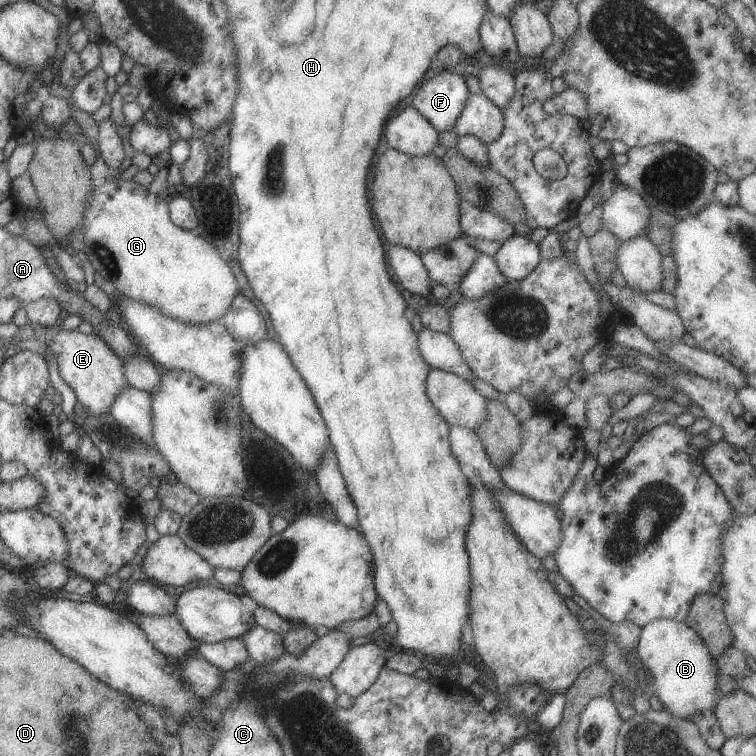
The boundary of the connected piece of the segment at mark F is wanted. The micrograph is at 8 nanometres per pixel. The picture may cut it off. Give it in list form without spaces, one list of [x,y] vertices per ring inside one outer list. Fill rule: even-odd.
[[[443,69],[419,84],[411,104],[435,130],[445,132],[455,126],[467,96],[469,90],[460,70]]]

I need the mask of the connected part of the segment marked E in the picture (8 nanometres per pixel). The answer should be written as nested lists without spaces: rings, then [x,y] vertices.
[[[77,329],[51,330],[51,333],[43,339],[56,358],[59,376],[74,392],[84,414],[91,414],[91,416],[110,414],[109,409],[115,402],[117,394],[129,384],[123,374],[122,360],[107,346],[107,343],[92,332],[83,334]]]

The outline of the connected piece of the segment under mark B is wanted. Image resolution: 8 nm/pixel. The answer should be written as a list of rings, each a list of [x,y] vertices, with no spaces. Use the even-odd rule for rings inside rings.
[[[668,618],[652,620],[640,629],[639,640],[637,640],[638,643],[634,650],[643,666],[642,672],[645,678],[652,677],[654,680],[653,684],[648,687],[653,691],[663,710],[671,716],[678,716],[688,721],[692,720],[697,712],[701,715],[708,710],[713,712],[719,695],[717,691],[718,669],[707,646],[703,644],[703,640],[697,636],[695,630],[687,626],[687,623]]]

